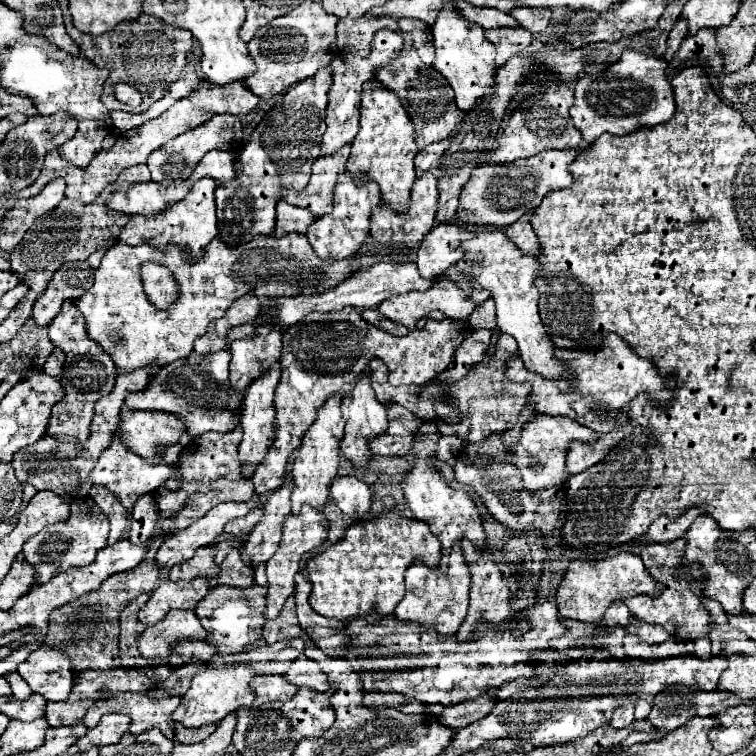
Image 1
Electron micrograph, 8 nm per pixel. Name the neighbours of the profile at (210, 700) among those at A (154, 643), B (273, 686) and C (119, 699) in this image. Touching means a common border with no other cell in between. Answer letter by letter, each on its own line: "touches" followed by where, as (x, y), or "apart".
A: apart
B: touches (252, 689)
C: touches (182, 724)

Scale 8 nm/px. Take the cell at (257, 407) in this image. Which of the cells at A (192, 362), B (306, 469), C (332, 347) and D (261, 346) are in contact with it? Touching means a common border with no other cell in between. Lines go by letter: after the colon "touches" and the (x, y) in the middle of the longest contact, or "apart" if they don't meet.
A: touches (242, 401)
B: apart
C: touches (274, 417)
D: touches (259, 376)

